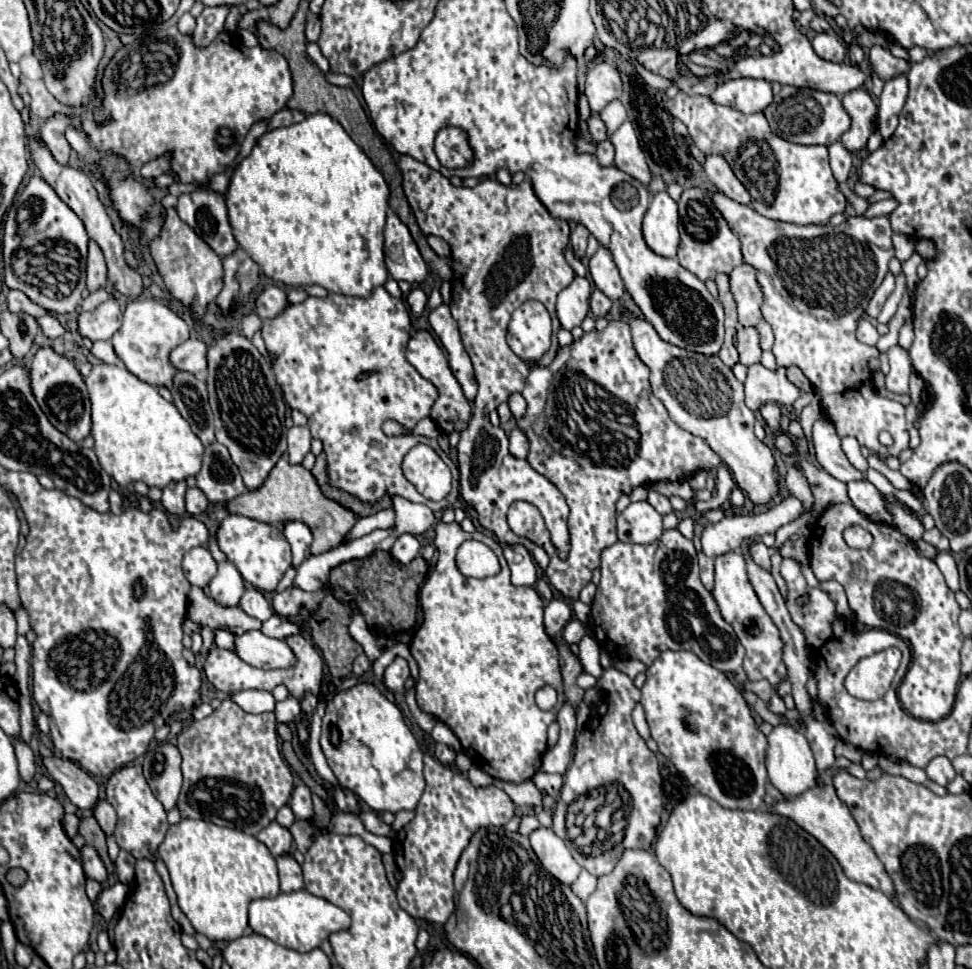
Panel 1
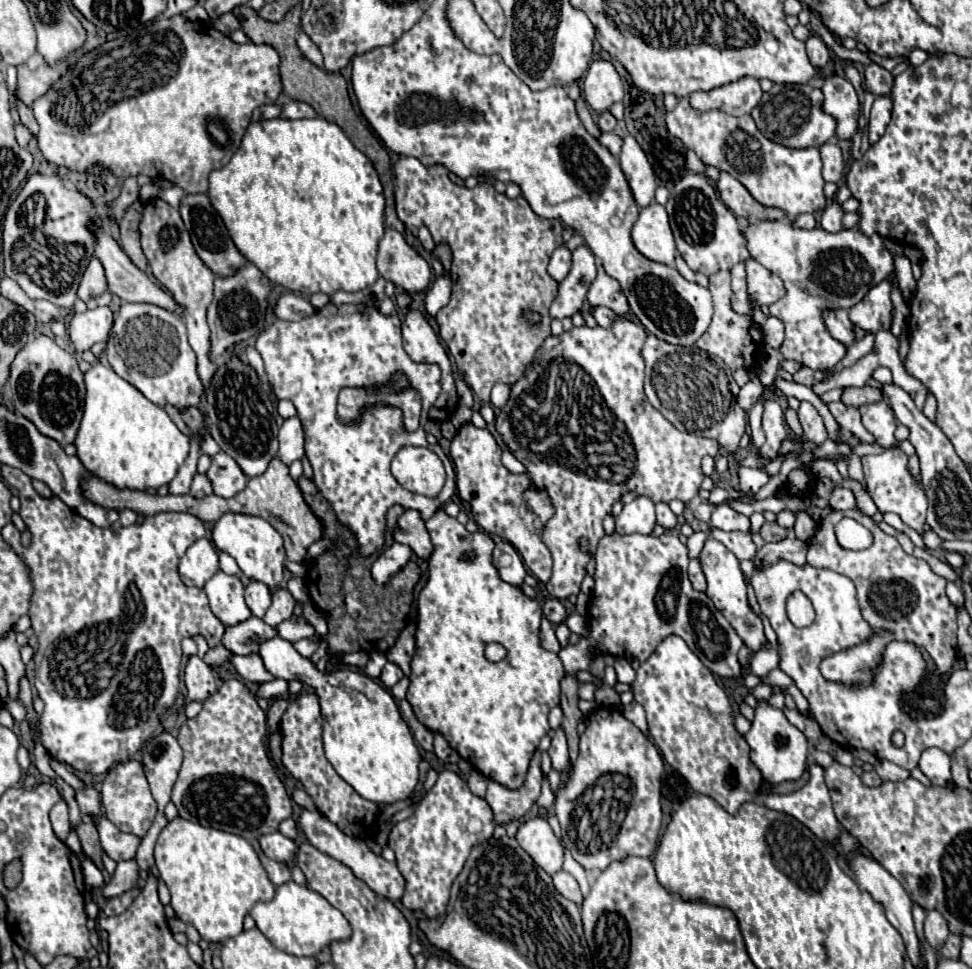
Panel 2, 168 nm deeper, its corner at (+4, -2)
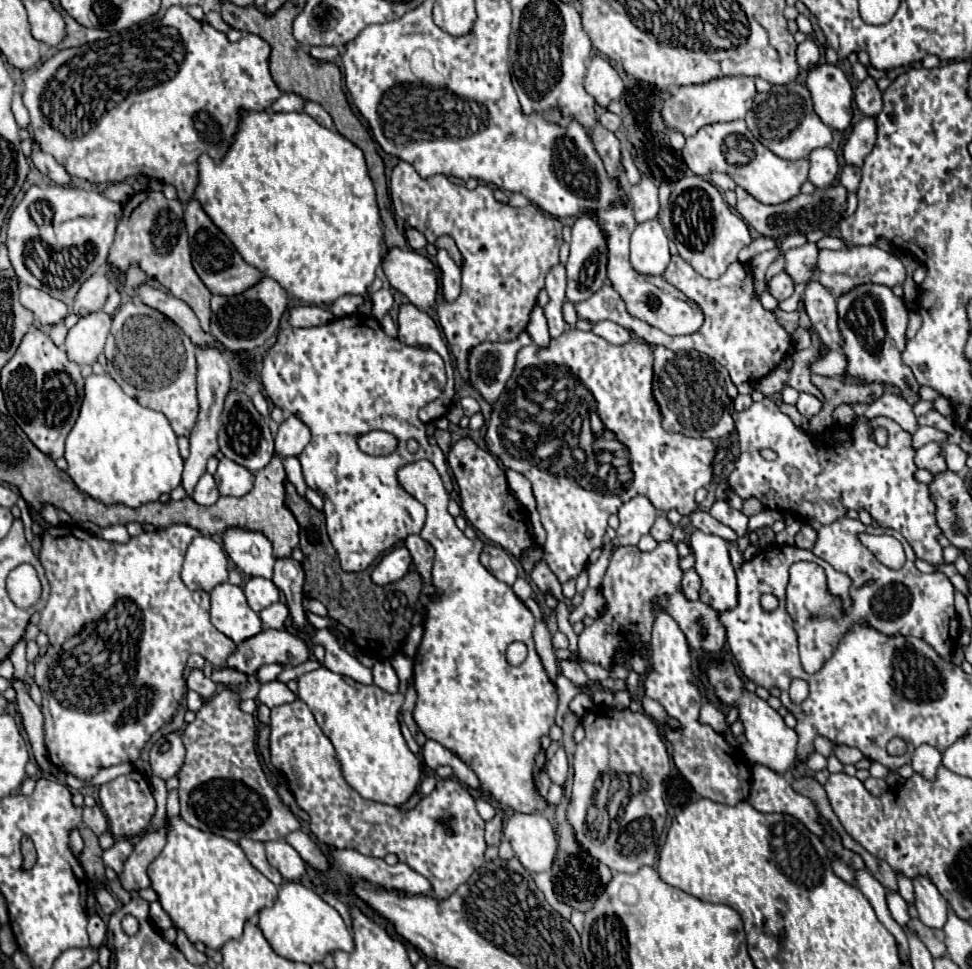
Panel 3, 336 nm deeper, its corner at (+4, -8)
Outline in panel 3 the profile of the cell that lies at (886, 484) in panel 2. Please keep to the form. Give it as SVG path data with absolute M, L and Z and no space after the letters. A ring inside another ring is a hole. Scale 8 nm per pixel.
M763 397L763 401L753 403L749 409L745 409L741 413L735 411L733 419L735 419L737 435L739 435L739 451L741 453L735 459L735 469L729 473L727 481L729 481L729 487L741 499L755 497L763 503L763 507L767 507L771 511L777 509L783 513L793 513L801 521L817 521L821 525L831 525L835 519L841 517L841 509L825 509L825 503L827 505L841 503L843 507L855 509L855 511L865 509L867 513L871 513L871 517L879 525L893 527L899 533L903 533L903 537L911 543L913 551L917 553L917 557L921 561L927 561L933 565L945 563L943 547L937 543L941 529L935 519L935 505L931 501L929 487L915 479L917 467L913 461L915 449L911 445L911 433L903 431L893 419L889 419L889 417L867 419L865 415L855 415L855 421L851 427L833 425L829 433L817 437L817 435L809 435L807 431L795 427L793 421L789 419L789 415L781 413L779 407L775 405L775 401L769 397ZM879 427L885 427L885 431L887 431L885 447L877 445L869 435L869 429L879 429ZM761 449L773 449L777 453L777 459L775 461L763 459Z

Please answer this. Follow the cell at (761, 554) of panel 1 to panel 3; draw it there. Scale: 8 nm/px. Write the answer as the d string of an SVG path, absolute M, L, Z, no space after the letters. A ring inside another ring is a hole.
M695 509L695 511L689 515L689 519L691 519L691 525L693 525L695 529L701 529L701 531L713 533L713 535L719 535L719 537L723 537L725 541L737 541L737 533L733 533L733 529L729 529L729 527L723 525L723 523L719 523L717 519L713 519L713 517L711 517L709 513L705 513L705 511Z

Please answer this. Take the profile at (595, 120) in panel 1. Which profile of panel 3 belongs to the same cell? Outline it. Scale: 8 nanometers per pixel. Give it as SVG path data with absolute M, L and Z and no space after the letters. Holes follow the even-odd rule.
M601 111L599 123L601 123L605 129L609 129L609 131L617 131L619 125L621 125L621 117L615 115L615 113L611 113L611 111Z

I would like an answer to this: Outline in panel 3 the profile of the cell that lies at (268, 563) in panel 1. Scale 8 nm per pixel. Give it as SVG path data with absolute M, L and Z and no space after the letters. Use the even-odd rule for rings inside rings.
M227 529L223 533L223 543L227 555L233 559L237 569L249 577L273 577L275 557L271 553L271 543L263 533Z

